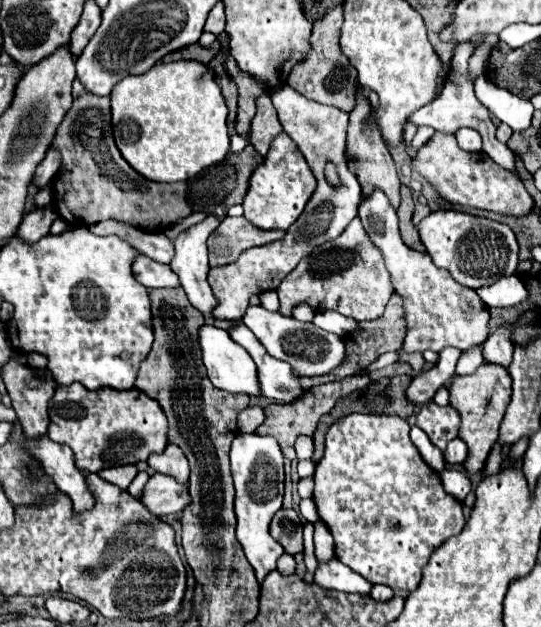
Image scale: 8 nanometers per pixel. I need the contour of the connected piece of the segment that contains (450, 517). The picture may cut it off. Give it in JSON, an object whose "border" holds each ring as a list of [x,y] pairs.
{"border":[[[348,415],[334,423],[324,441],[324,457],[314,473],[314,503],[320,519],[336,543],[336,559],[354,569],[372,585],[388,585],[394,591],[414,591],[422,579],[422,567],[432,551],[458,535],[466,523],[462,503],[444,493],[440,477],[432,471],[408,437],[410,425],[396,415]]]}

